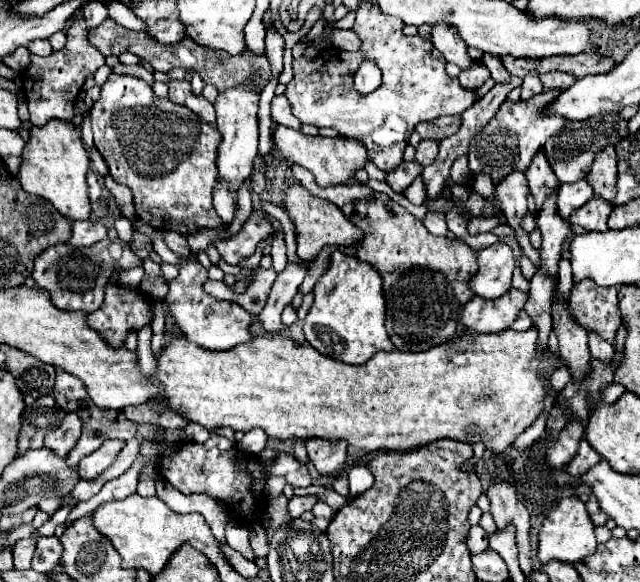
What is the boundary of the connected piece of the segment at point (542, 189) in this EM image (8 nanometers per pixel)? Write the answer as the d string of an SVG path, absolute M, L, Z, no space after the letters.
M537 152L537 156L533 158L533 164L529 166L529 170L525 172L527 182L529 182L529 190L535 198L537 204L537 212L541 210L541 204L553 196L559 188L559 180L553 176L553 172L549 172L549 162L545 160L545 156L541 156L541 152Z

